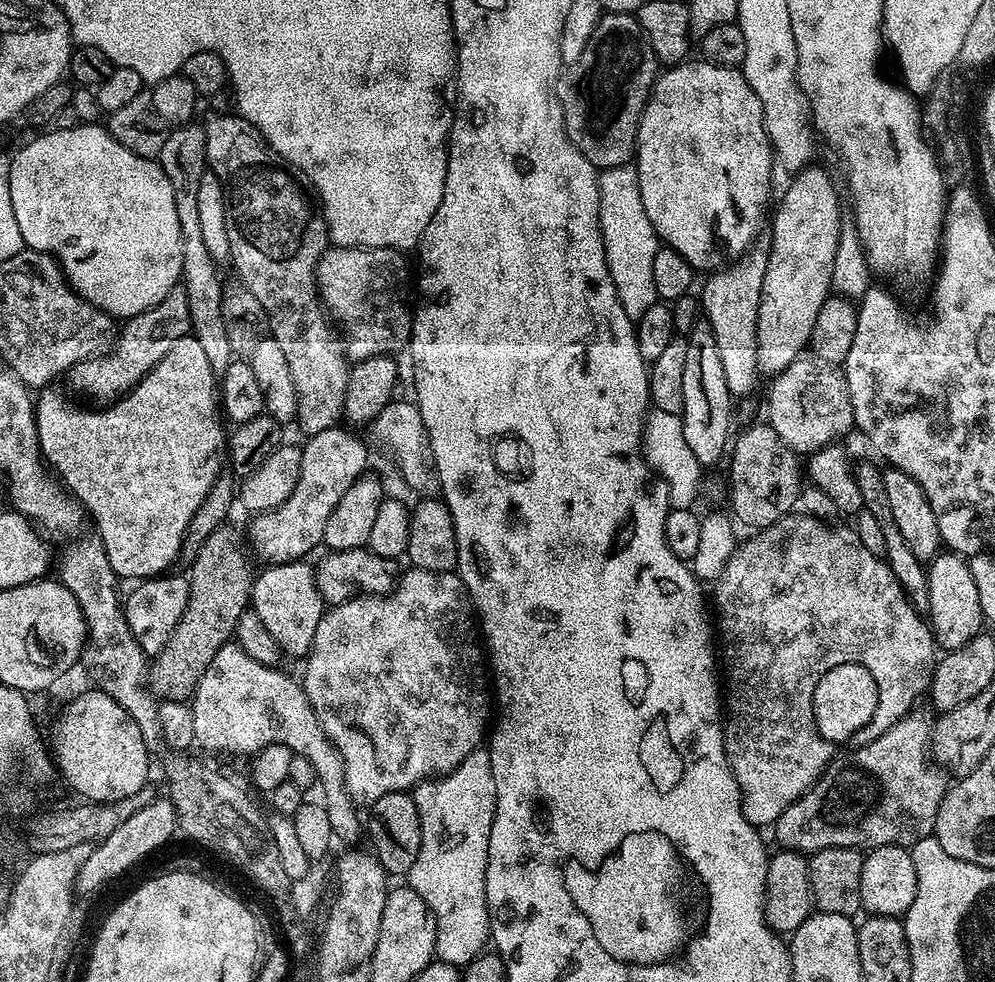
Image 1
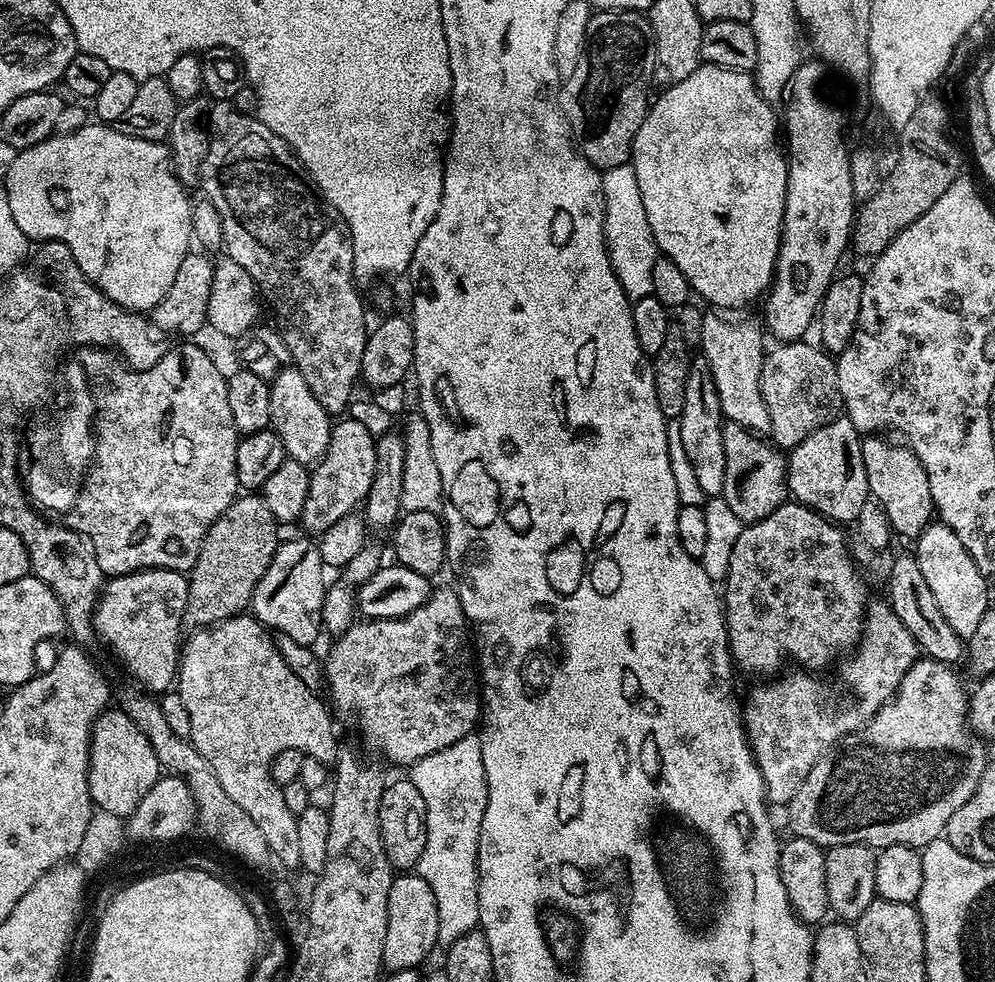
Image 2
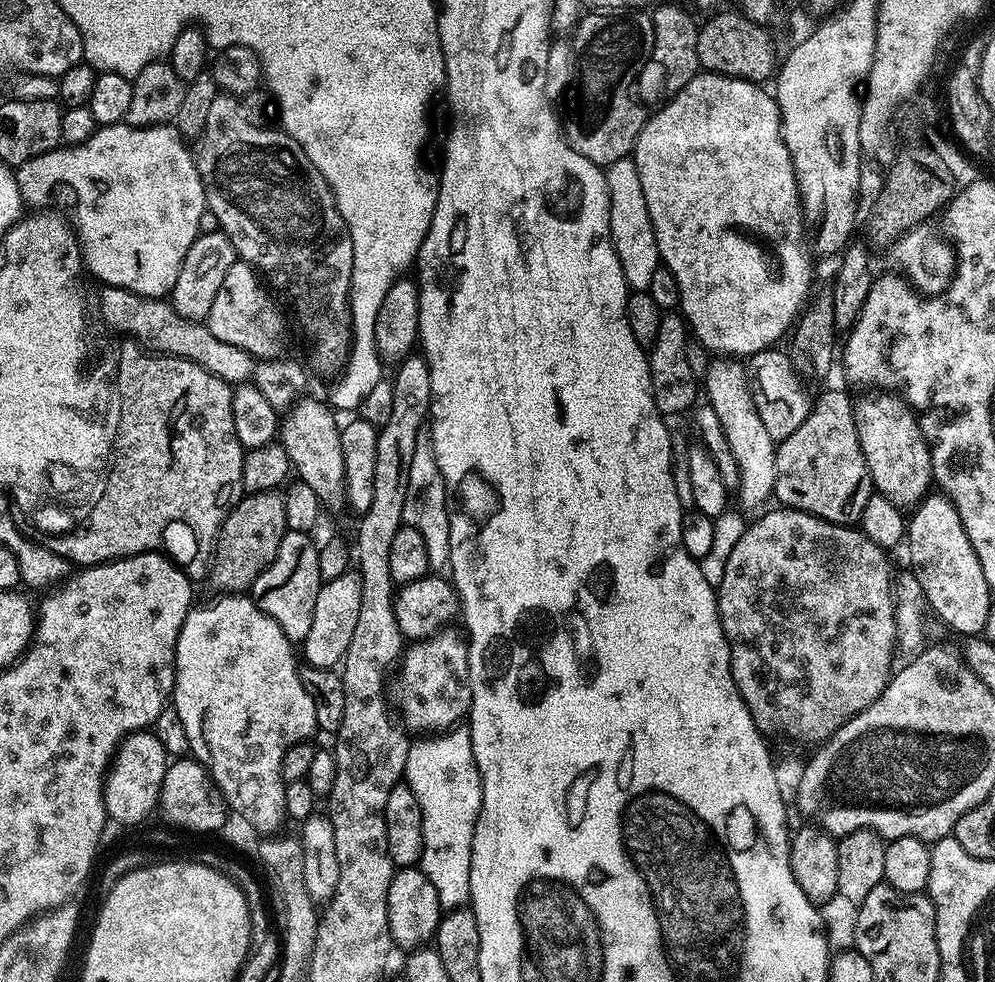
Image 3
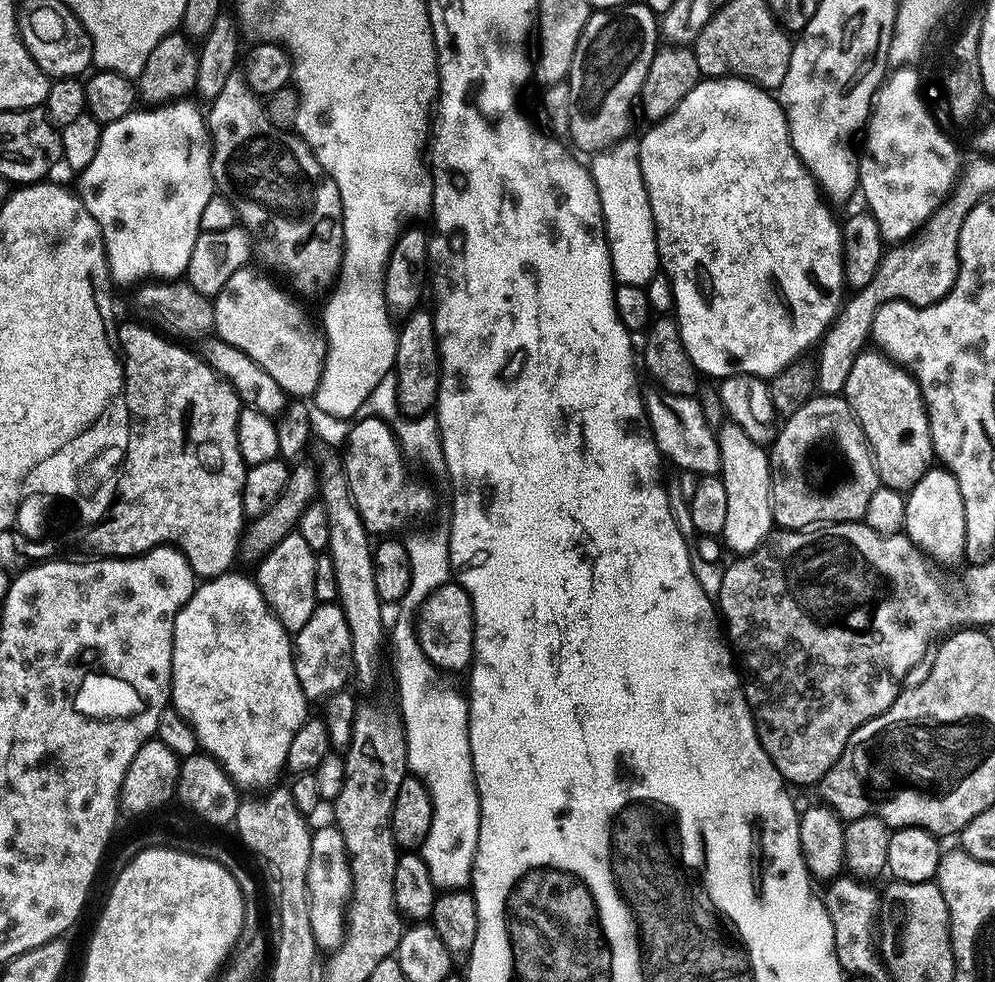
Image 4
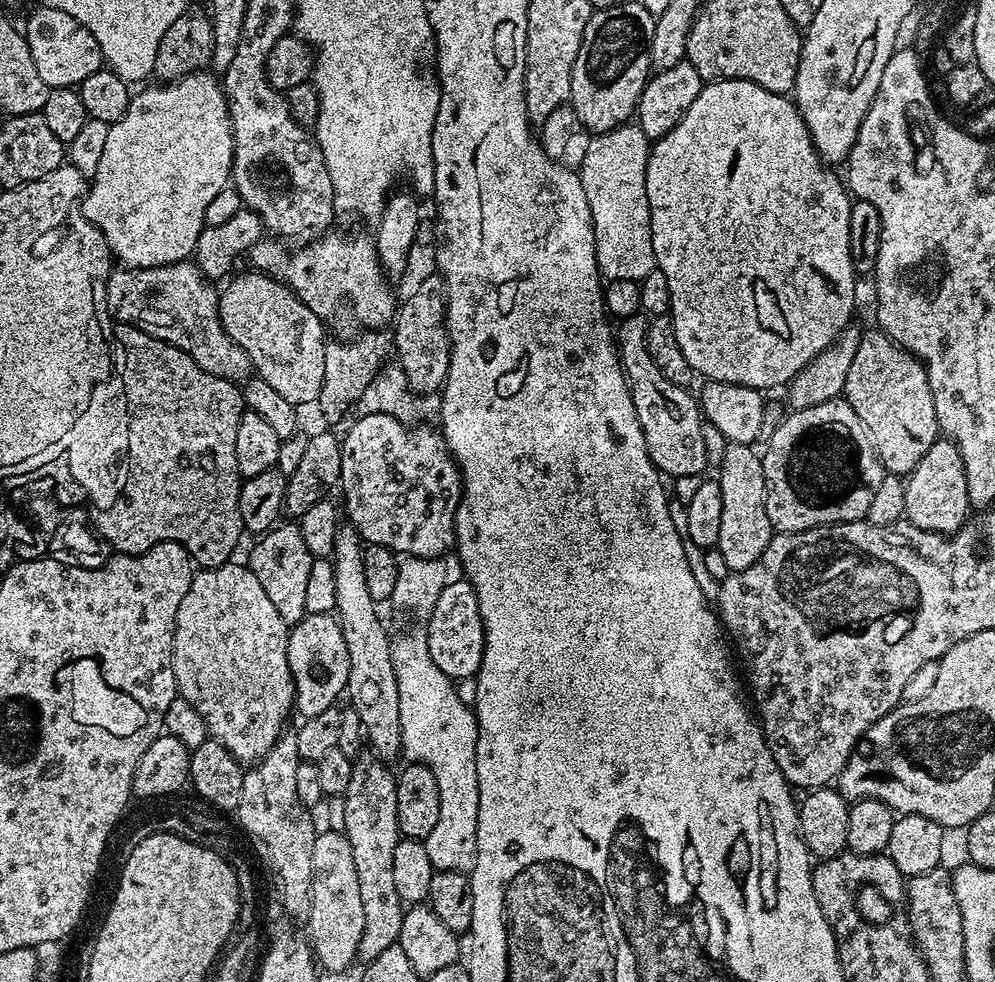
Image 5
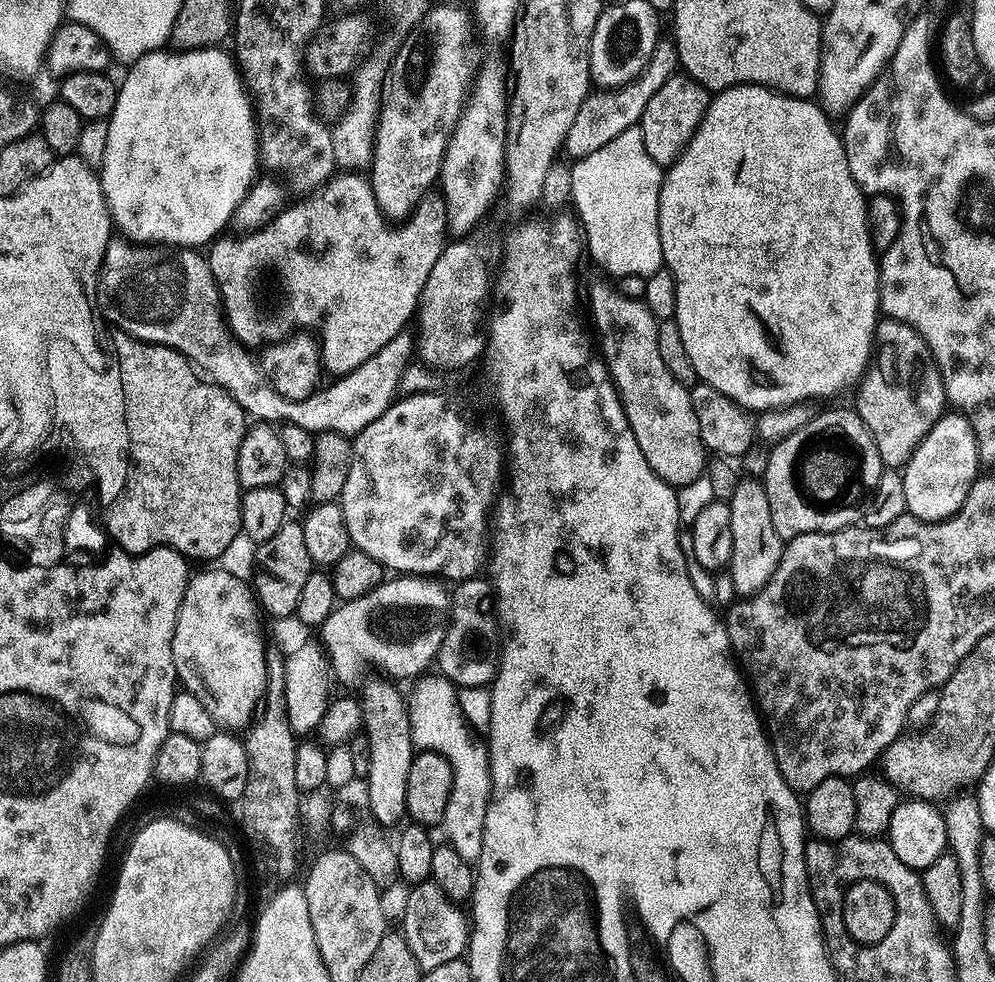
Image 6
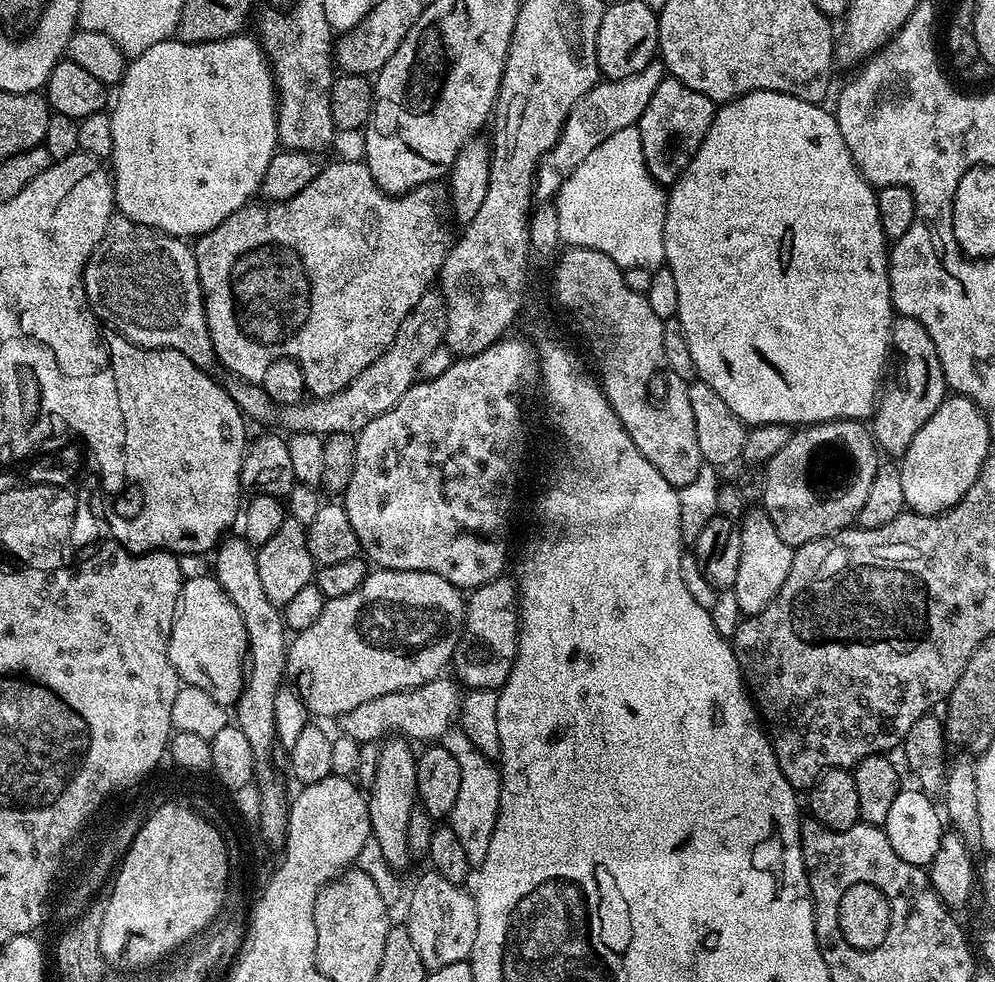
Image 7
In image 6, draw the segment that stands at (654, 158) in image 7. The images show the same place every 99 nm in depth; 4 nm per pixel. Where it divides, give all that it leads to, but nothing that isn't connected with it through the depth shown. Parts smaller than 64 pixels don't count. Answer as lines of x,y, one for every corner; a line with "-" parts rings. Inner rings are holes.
677,74
666,78
654,98
650,98
646,110
642,110
642,118
638,127
642,130
642,142
646,142
646,154
654,158
661,166
676,161
690,138
698,130
702,118
708,109
710,93
701,86
693,76

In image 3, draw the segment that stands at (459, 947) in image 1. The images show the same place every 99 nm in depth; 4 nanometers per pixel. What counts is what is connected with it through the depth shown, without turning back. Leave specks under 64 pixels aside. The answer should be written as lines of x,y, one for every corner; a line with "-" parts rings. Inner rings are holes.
467,727
449,728
409,743
403,783
422,806
422,854
418,867
438,890
441,909
463,908
471,901
470,854
474,826
482,806
480,771
474,762
474,746

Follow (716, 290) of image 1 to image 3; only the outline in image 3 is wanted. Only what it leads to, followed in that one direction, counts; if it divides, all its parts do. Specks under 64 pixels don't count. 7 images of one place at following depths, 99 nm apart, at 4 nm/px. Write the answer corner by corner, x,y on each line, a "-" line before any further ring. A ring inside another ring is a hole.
716,358
711,361
708,373
702,379
702,386
708,390
707,407
718,414
718,422
722,422
722,434
726,434
726,442
730,442
730,452
734,454
734,462
740,471
740,504
744,508
763,509
769,499
774,496
776,486
776,449
777,441
766,434
766,426
762,426
762,418
756,409
756,397
750,387
750,376
739,359

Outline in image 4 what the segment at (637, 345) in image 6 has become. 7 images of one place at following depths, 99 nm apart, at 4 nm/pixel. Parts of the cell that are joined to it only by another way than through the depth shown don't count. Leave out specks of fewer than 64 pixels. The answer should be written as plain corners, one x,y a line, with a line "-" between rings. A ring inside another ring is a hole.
660,390
646,396
646,419
661,457
673,460
677,469
700,476
715,476
720,471
720,447
714,428
703,417
702,406
691,396
669,396

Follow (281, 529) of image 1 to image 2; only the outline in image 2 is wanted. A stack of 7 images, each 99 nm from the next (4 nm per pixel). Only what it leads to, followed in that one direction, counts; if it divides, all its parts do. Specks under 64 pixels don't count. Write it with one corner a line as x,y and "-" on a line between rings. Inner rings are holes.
345,418
333,423
326,454
310,472
310,490
299,518
306,531
313,534
325,532
334,526
334,522
338,522
338,518
353,515
363,505
372,488
376,469
376,441
377,437
372,436
362,422

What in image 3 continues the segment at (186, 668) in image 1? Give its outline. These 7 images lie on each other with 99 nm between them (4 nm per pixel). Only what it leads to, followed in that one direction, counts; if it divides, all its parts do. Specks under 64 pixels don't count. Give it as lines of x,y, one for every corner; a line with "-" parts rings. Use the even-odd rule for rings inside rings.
279,491
254,492
241,497
223,520
213,545
208,580
216,588
215,591
222,594
249,591
261,571
274,560
286,532
285,504

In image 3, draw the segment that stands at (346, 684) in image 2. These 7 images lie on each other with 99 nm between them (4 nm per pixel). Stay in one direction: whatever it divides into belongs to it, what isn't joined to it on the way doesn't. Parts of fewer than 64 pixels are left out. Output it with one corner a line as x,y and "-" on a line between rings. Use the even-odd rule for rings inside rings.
452,626
442,628
433,636
427,636
425,640
409,643
398,661
398,712
405,729
413,733
416,731
416,734
439,734
457,727
467,717
468,708
472,705
468,642
454,629

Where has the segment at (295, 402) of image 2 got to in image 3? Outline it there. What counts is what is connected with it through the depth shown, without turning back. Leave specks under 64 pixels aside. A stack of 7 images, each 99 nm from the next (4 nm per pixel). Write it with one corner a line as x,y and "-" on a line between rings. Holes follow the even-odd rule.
305,395
283,413
278,429
278,443
288,455
291,471
298,475
299,483
310,486
320,499
325,513
340,512
346,508
346,477
344,475
344,455
340,441
341,425
336,425
337,413
323,399

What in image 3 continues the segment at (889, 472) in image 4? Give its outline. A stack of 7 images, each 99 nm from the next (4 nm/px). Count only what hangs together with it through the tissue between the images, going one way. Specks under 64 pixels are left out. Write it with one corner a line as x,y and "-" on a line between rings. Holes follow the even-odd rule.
868,390
865,393
861,400
853,403
852,413
872,487
901,510
915,509
929,495
934,484
932,459
920,421
903,396
891,390

